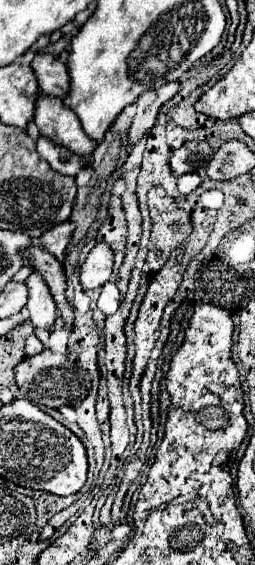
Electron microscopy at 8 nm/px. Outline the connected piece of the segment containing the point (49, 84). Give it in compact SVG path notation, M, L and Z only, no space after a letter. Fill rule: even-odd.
M36 53L30 67L40 83L40 91L44 95L64 97L68 93L68 71L66 63L52 53Z

